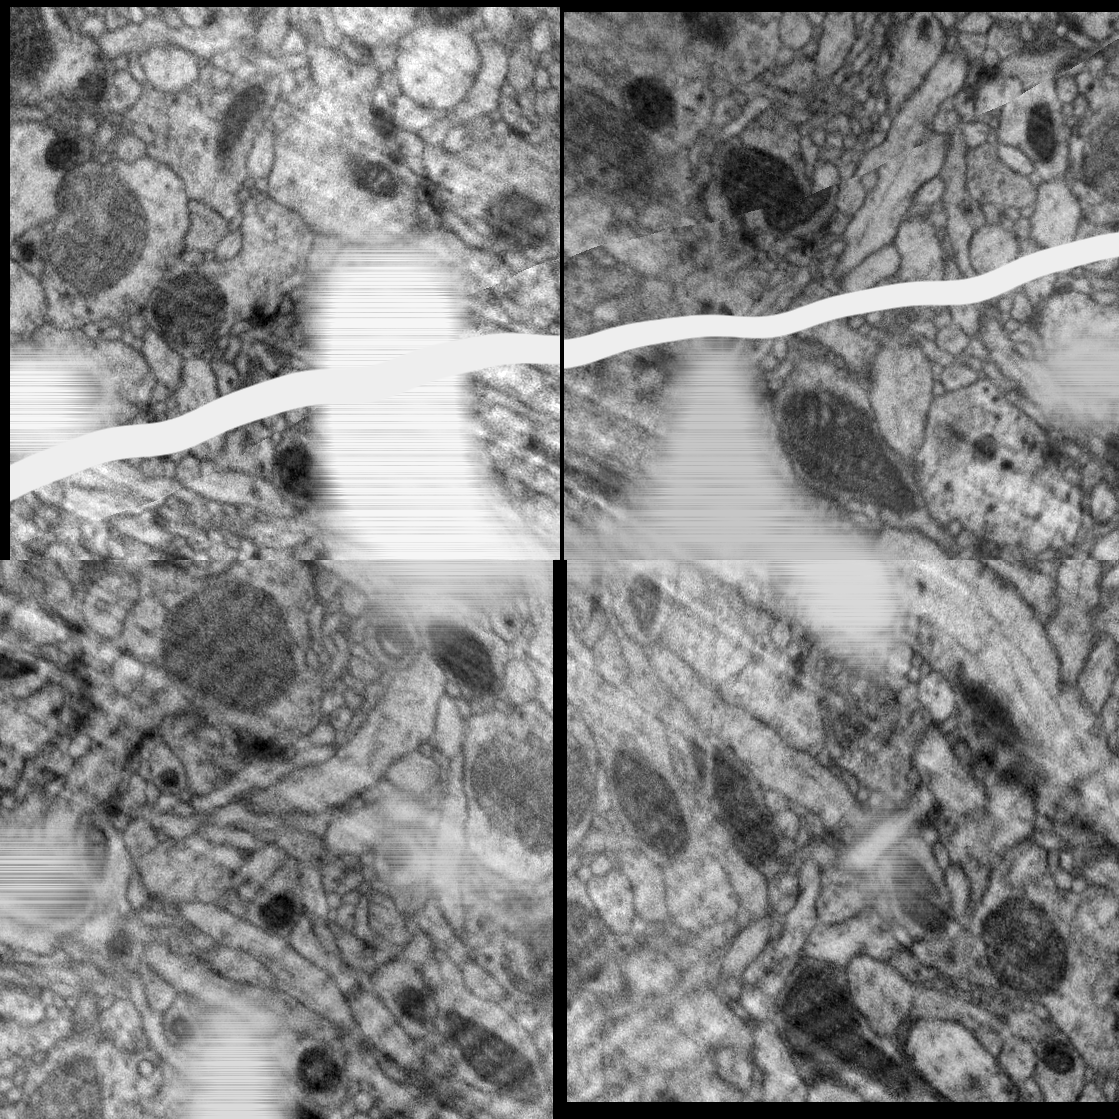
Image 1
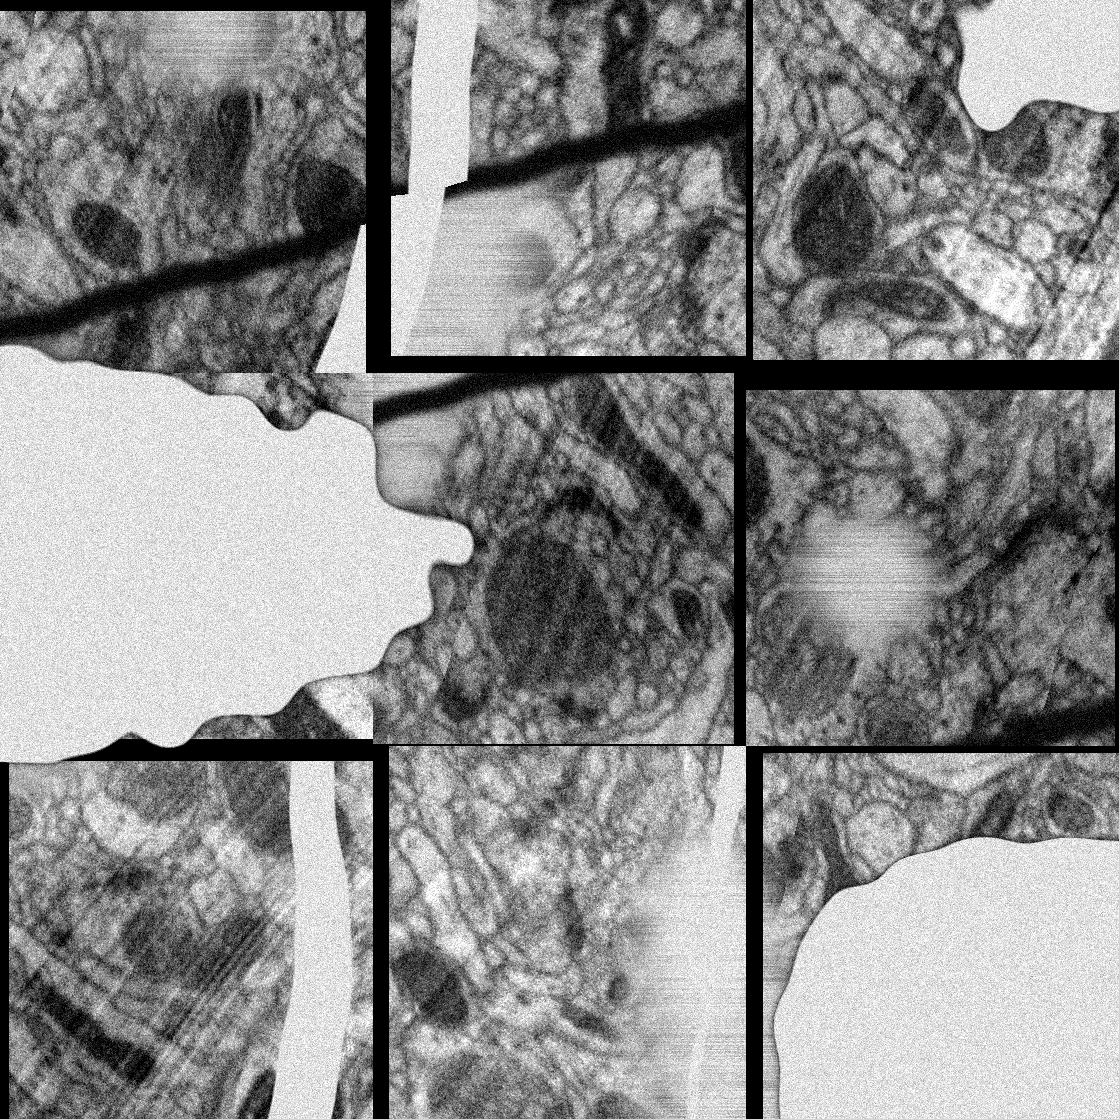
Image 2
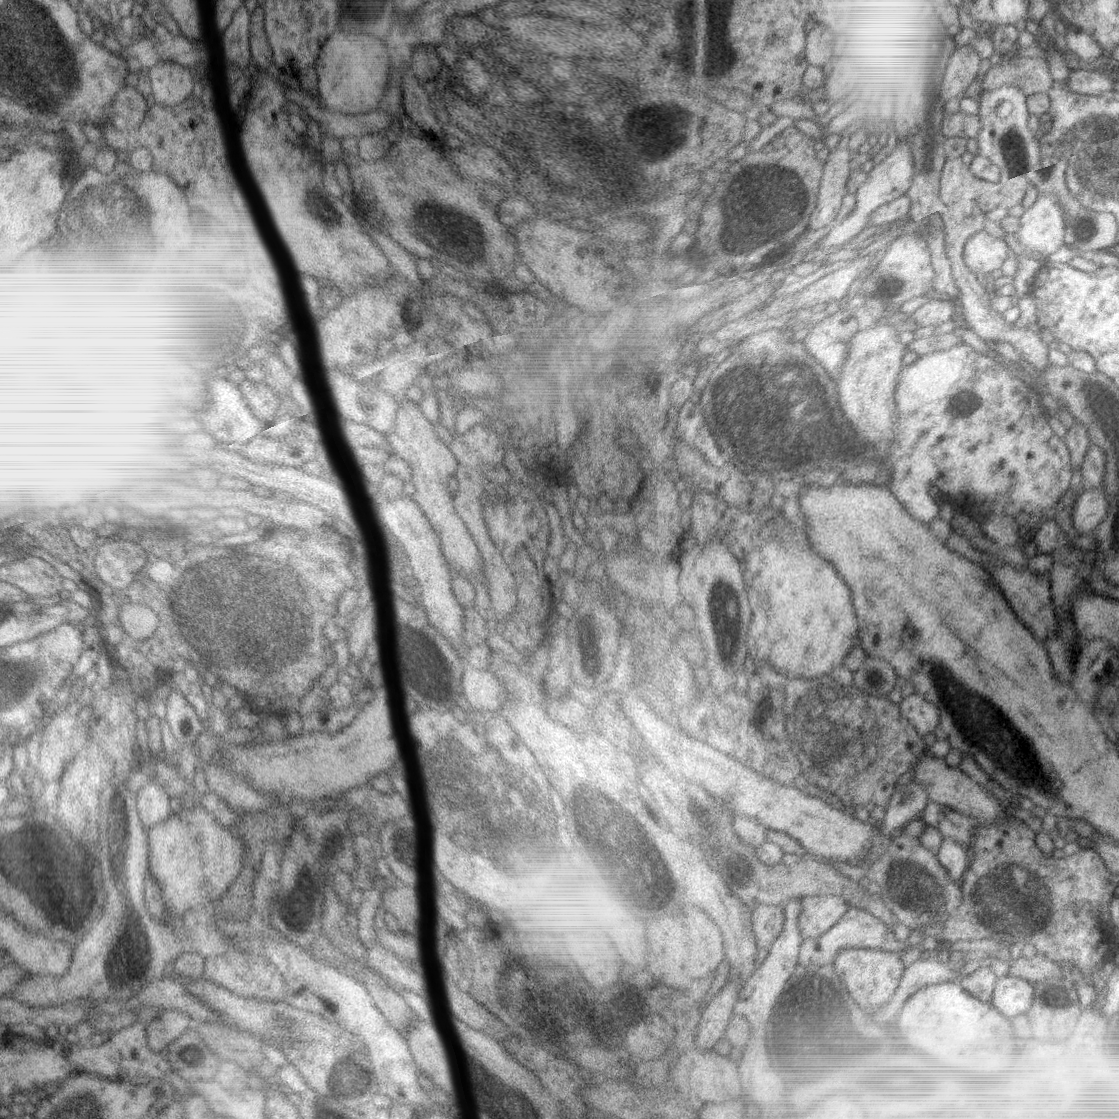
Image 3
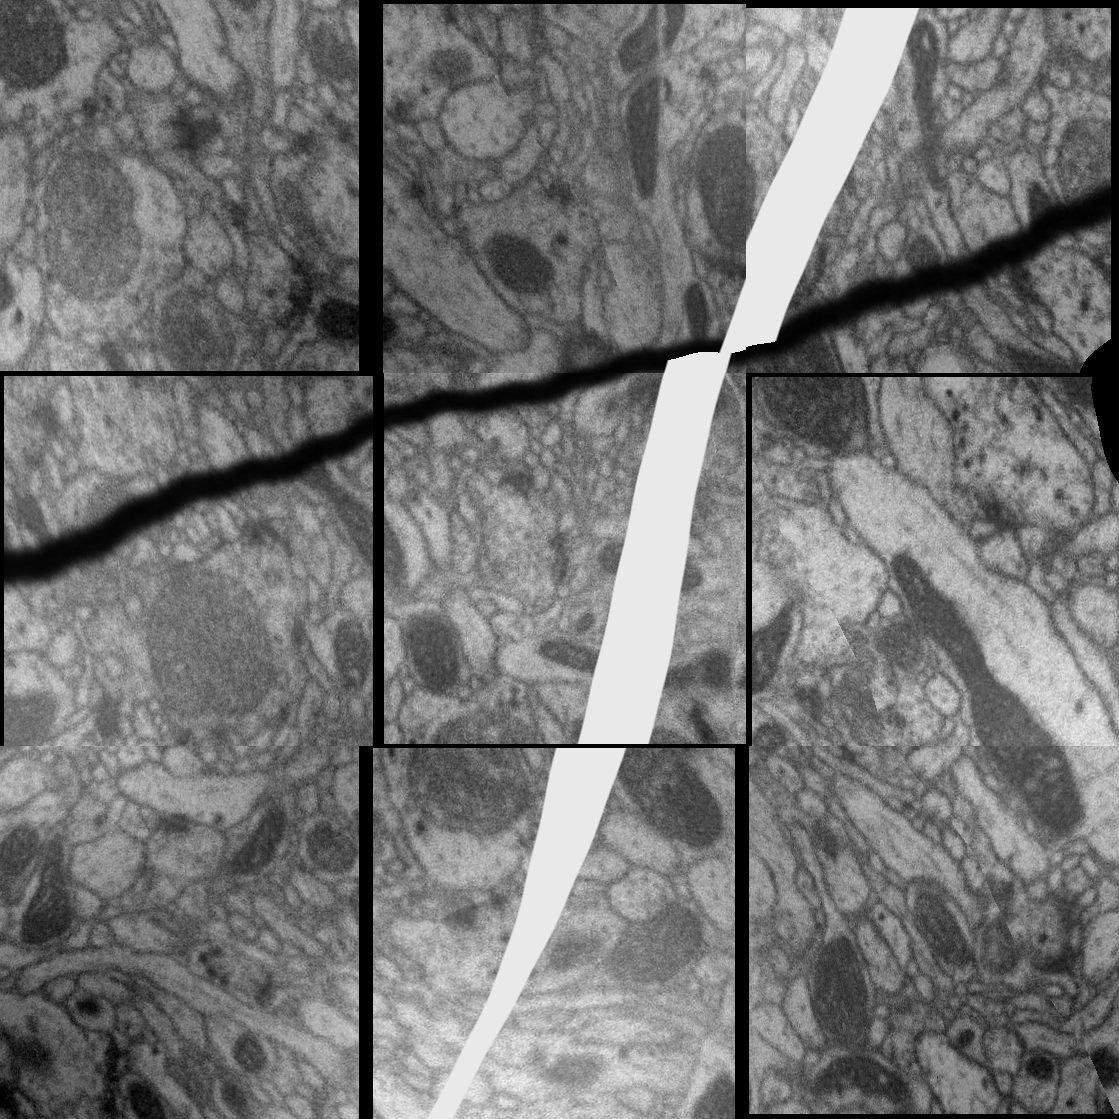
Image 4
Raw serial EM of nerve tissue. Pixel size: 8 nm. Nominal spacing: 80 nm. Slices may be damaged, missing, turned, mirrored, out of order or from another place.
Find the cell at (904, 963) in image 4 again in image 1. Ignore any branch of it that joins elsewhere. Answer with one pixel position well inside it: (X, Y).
(873, 936)

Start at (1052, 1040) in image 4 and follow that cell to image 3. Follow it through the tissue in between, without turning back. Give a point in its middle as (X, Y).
(1038, 969)

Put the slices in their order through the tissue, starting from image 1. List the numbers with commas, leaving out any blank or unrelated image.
1, 3, 2, 4

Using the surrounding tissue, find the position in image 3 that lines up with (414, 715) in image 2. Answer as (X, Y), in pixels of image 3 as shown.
(102, 665)

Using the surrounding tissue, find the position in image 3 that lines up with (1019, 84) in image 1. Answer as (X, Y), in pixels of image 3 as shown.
(1023, 88)

